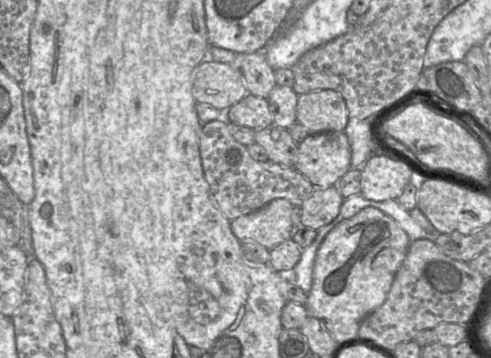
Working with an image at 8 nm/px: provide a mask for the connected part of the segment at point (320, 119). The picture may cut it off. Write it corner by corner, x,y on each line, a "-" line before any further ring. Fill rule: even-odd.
332,89
299,95
297,122
310,134
345,131
349,113
343,96

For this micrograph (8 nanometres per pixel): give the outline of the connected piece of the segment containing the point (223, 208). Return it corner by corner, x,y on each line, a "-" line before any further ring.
224,118
202,124
199,151
205,180
211,196
222,214
230,221
253,213
274,199
286,199
299,206
311,196
315,187
294,167
286,167
273,161
253,159
246,146
231,134

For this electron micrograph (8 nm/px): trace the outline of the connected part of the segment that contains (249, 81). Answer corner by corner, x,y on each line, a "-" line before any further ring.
264,51
236,55
234,66
241,71
248,94
267,99
276,80
275,70
269,65

